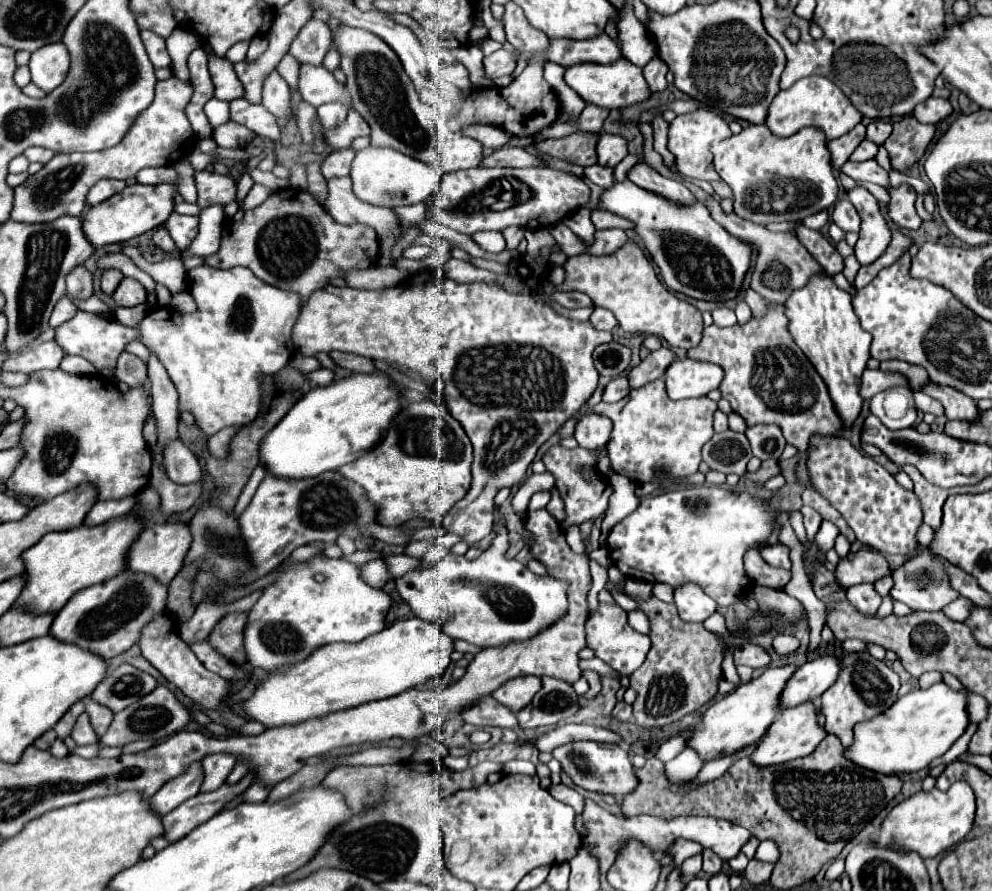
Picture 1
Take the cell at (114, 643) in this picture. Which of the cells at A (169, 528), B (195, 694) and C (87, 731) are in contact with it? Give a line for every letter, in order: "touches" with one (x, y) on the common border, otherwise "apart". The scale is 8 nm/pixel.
A: touches (147, 575)
B: touches (146, 623)
C: apart

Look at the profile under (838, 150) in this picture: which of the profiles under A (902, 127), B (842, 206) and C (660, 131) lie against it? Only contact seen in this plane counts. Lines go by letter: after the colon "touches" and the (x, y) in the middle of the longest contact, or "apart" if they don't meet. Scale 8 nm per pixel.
A: apart
B: apart
C: apart

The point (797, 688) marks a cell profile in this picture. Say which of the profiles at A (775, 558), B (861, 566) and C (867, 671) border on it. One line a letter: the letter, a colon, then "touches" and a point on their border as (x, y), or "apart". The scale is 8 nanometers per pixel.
A: apart
B: apart
C: touches (835, 678)

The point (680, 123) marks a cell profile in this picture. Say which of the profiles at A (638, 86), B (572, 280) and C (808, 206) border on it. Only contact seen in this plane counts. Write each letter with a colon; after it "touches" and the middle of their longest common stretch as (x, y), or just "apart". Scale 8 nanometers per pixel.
A: apart
B: apart
C: touches (711, 156)

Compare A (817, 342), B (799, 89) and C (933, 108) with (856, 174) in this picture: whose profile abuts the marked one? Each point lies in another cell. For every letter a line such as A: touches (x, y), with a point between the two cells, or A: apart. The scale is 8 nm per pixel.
A: apart
B: apart
C: apart

